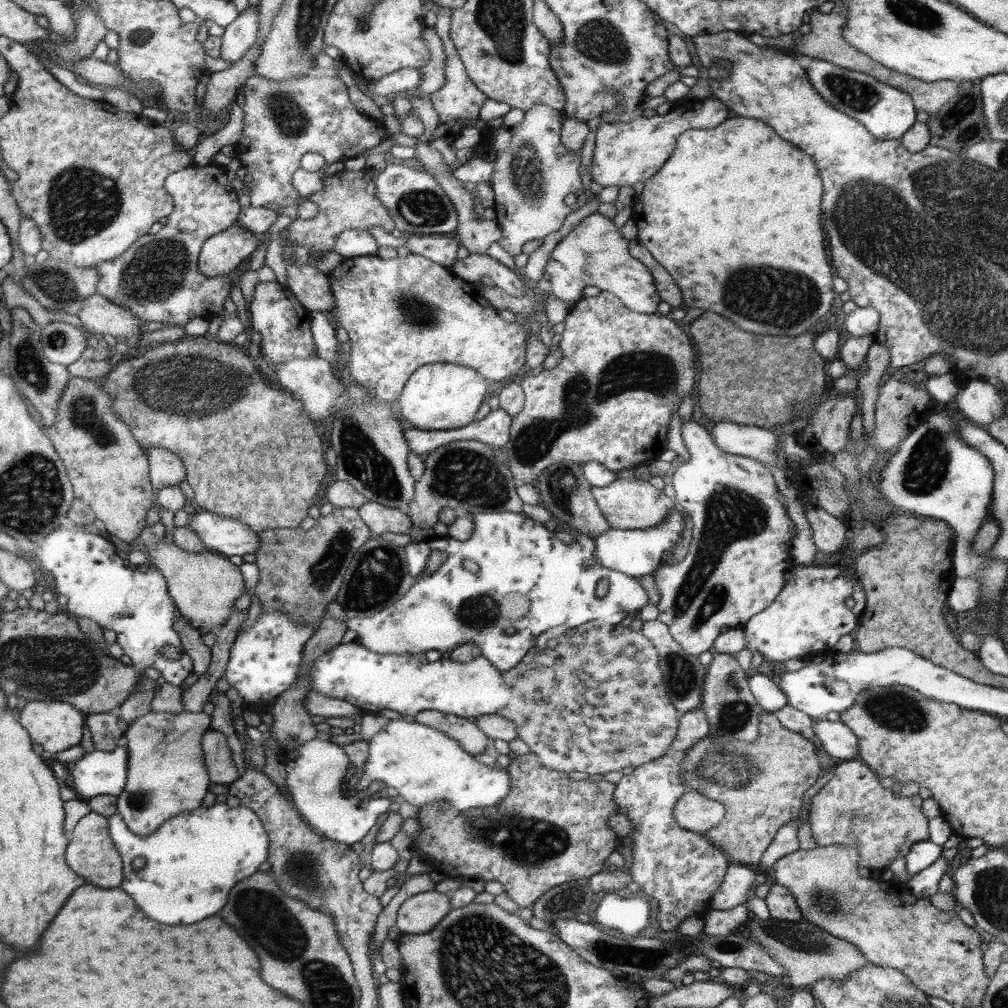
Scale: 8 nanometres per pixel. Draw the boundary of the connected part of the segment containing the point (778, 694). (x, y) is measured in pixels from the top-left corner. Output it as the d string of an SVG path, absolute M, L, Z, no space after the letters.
M750 672L748 686L763 712L776 712L788 704L782 690L763 673Z

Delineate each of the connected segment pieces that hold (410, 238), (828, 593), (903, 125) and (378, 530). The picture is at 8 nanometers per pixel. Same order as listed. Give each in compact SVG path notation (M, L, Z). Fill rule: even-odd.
M405 234L406 248L412 254L419 254L450 268L455 263L460 244L452 238L441 235Z
M793 564L789 571L792 579L785 582L774 602L754 614L743 626L750 651L757 650L770 660L782 662L833 648L840 637L852 633L859 617L844 602L852 595L852 587L859 580L854 570ZM847 572L852 572L850 578L846 576Z
M812 57L806 70L806 78L812 88L836 110L862 123L871 136L880 140L899 139L914 123L916 108L912 97L888 83L880 82L872 75L846 69L824 59Z
M367 500L358 508L358 514L362 517L362 521L370 527L375 537L384 532L409 535L413 528L411 518L407 513L377 502Z

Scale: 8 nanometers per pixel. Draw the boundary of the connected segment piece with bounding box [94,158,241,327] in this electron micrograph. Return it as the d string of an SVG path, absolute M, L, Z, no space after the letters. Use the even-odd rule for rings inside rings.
M203 158L192 162L186 168L173 172L165 178L165 189L172 195L174 210L169 214L169 221L156 234L144 234L126 252L113 259L102 261L94 267L100 273L96 284L96 293L104 295L112 303L134 311L145 322L163 321L168 326L184 327L194 316L211 318L223 310L224 302L230 298L235 285L230 274L208 277L198 269L198 258L202 244L210 236L226 230L237 222L241 214L240 203L232 183L226 177L225 167L208 163Z

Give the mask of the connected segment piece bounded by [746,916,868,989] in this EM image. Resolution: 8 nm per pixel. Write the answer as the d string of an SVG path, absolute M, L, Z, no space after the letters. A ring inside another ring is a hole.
M772 916L763 920L752 917L750 924L746 924L746 928L750 930L749 938L772 956L780 966L784 966L792 989L812 985L822 978L842 981L852 971L868 964L868 960L851 942L832 937L826 930L822 930L820 926L814 926L808 920L783 921Z

